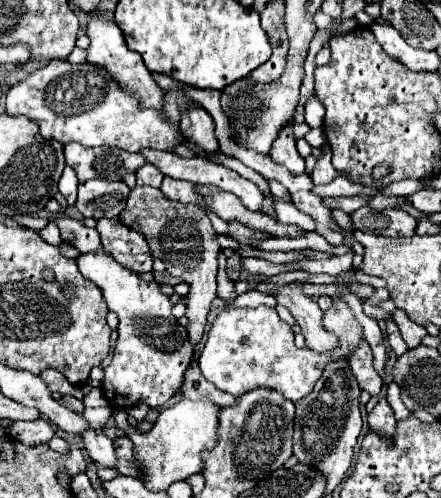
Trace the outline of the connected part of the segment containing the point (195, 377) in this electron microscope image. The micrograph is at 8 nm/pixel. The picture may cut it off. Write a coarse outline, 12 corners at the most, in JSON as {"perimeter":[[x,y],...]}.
{"perimeter":[[197,356],[183,376],[179,392],[189,400],[207,398],[225,408],[237,398],[203,378]]}

